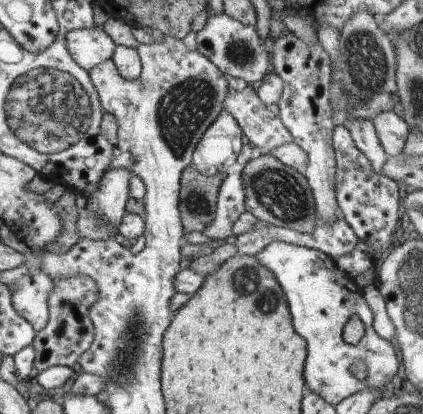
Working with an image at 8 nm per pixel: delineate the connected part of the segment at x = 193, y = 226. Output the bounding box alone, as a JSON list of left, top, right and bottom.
[179,165,226,233]

